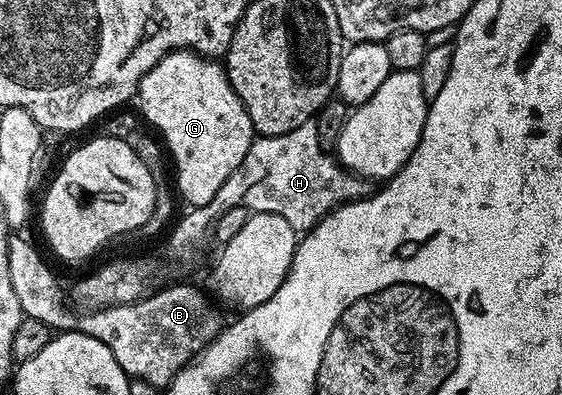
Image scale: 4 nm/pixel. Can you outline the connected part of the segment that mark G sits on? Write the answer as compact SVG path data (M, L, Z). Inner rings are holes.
M174 50L172 53L166 54L165 57L161 58L160 61L138 81L136 102L142 105L143 116L155 126L153 129L164 139L164 146L168 151L169 157L172 159L173 169L174 166L178 169L178 178L176 174L176 190L178 186L179 191L177 190L177 193L179 195L182 193L183 196L190 201L189 205L191 207L208 204L208 200L212 200L212 196L216 196L216 192L220 192L220 184L224 184L224 180L228 180L228 176L232 176L232 172L236 172L236 168L244 160L244 156L248 156L248 148L254 143L256 137L252 120L248 116L248 112L244 108L240 96L236 96L236 92L232 88L230 78L226 74L225 65L223 65L221 61L213 58L203 58L202 55L196 54L192 50Z

